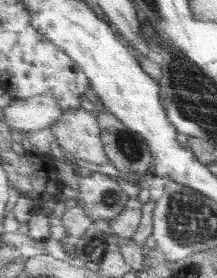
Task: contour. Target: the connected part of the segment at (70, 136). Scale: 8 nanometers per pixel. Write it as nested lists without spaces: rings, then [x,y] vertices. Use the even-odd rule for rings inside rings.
[[[84,108],[65,111],[52,130],[56,133],[58,144],[68,155],[98,164],[111,162],[102,140],[99,111]]]

